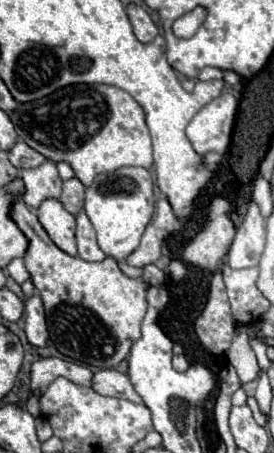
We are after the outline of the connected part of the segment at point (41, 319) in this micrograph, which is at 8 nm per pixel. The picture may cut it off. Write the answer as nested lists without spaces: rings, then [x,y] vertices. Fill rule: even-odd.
[[[32,295],[26,299],[26,337],[32,345],[44,347],[48,341],[48,329],[46,329],[46,315],[42,307],[40,295]]]

